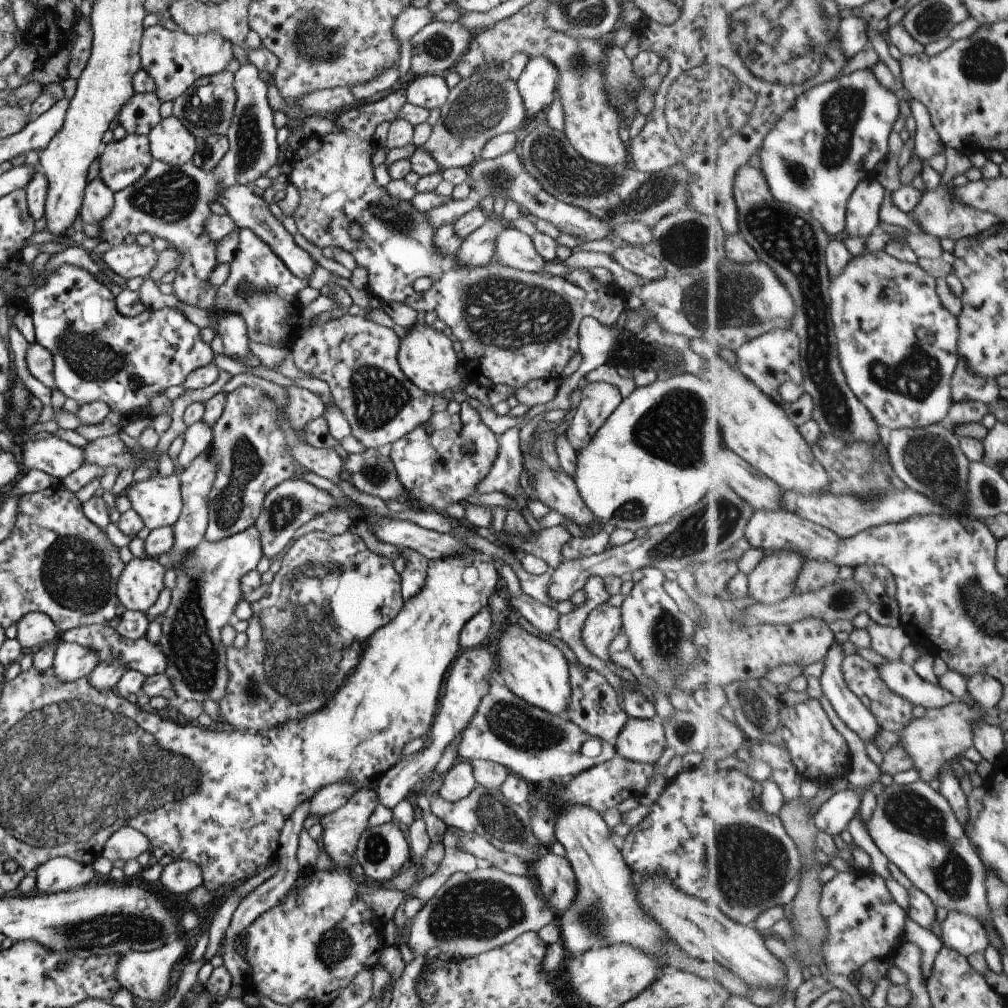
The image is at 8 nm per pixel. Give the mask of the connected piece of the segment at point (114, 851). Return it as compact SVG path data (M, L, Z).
M120 827L110 835L100 855L111 862L114 860L126 862L138 858L142 852L148 850L151 850L149 840L141 832L132 827Z

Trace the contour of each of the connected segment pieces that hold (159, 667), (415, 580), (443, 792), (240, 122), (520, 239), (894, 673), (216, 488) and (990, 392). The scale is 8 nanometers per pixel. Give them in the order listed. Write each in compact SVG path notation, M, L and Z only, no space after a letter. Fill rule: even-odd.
M92 624L70 629L63 635L59 635L59 638L62 638L65 642L74 642L84 646L84 648L94 650L98 654L98 663L114 660L114 662L120 662L126 668L126 671L138 670L146 677L165 673L166 666L168 666L168 658L164 656L159 644L152 644L146 637L138 640L122 638L117 630L112 629L108 624Z
M402 549L401 555L406 560L406 568L399 574L401 593L405 600L408 600L410 597L416 596L420 592L420 588L426 584L429 560L411 549Z
M458 759L444 776L438 794L448 802L458 802L466 798L476 785L471 761Z
M250 63L242 64L234 76L237 101L226 134L229 149L222 160L206 171L192 161L177 167L153 159L142 178L114 193L113 211L97 223L100 242L108 242L111 246L122 245L128 234L148 233L164 239L168 249L178 250L182 260L175 268L172 294L182 303L207 311L215 308L218 292L218 286L208 284L208 276L220 264L216 259L218 242L208 236L204 226L208 216L212 216L210 204L220 202L220 194L230 186L248 186L265 175L278 160L277 128L266 97L267 82L260 80L259 70Z
M510 225L506 227L506 230L498 233L493 258L502 266L533 273L542 273L548 264L536 252L532 238Z
M900 661L885 663L879 667L882 680L904 698L908 698L915 705L925 706L927 709L939 709L958 701L955 694L946 690L944 686L932 684L924 680L914 666Z
M242 385L226 396L227 402L222 415L212 425L211 444L216 452L216 458L220 462L220 466L218 466L220 470L216 472L216 480L212 486L210 500L208 500L208 524L205 532L205 539L208 542L220 542L224 538L250 528L260 514L264 502L263 496L266 496L280 482L294 478L296 470L299 469L300 466L292 456L291 449L286 445L286 438L280 424L286 420L292 426L292 430L303 440L303 436L306 435L304 426L318 416L323 416L325 404L320 400L318 394L302 387L286 387L286 394L288 394L288 398L286 398L284 412L280 412L276 408L276 402L258 386Z
M968 360L959 363L955 379L952 380L952 388L955 392L955 400L982 400L986 403L995 403L1000 400L1000 389L997 378L985 378L982 374L974 372L968 364Z

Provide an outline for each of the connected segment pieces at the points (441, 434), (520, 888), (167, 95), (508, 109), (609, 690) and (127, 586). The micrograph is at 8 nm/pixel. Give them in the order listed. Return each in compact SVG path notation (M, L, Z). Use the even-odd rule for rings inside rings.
M461 402L460 406L460 421L462 427L458 432L453 429L440 429L434 430L431 434L426 432L427 425L422 425L411 430L406 436L402 436L400 440L397 440L394 444L391 444L387 451L389 458L396 468L398 478L400 482L404 484L404 488L408 490L408 500L418 500L421 504L426 504L428 508L436 510L436 512L446 514L446 508L460 502L474 493L476 486L486 478L488 472L492 466L494 466L497 454L498 454L498 441L492 430L487 427L480 418L478 410L472 408L469 402ZM464 444L470 444L474 446L474 452L472 454L464 454L462 452L462 446Z
M480 864L472 872L452 874L413 918L407 944L414 958L439 953L470 958L504 946L528 931L539 932L557 920L557 913L536 894L529 877Z
M161 25L150 26L143 29L143 36L138 56L140 56L140 68L152 76L156 82L156 94L161 102L173 101L182 96L202 77L214 76L226 71L232 58L236 58L233 52L232 42L228 42L218 32L206 32L200 36L186 34L182 29L170 31Z
M475 70L473 75L461 78L456 88L449 89L441 108L440 118L431 128L424 150L443 169L468 168L478 160L488 140L507 133L522 133L526 128L526 111L516 80L499 70Z
M568 660L570 673L571 701L567 708L567 717L590 736L601 740L614 740L620 734L629 717L623 709L619 697L611 684L608 684L604 673L583 666L580 662Z
M152 557L136 558L125 563L117 582L119 604L131 611L146 612L158 600L164 589L164 568L160 561Z

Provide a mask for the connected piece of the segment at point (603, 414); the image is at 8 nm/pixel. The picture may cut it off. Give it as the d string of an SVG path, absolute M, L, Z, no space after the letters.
M588 381L578 395L577 407L565 432L576 452L586 446L623 400L618 388L608 381Z

